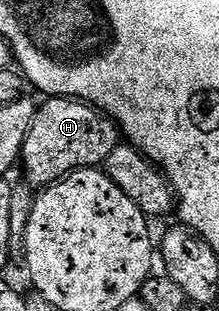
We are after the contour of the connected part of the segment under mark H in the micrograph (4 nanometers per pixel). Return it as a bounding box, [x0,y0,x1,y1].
[19,98,115,188]

